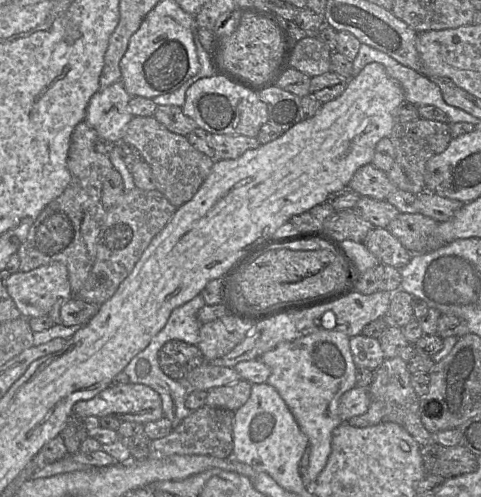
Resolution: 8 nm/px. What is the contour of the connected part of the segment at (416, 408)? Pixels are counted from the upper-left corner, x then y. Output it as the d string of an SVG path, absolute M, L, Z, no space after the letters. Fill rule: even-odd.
M396 356L386 359L374 370L374 378L368 387L370 405L368 410L359 416L348 420L348 424L365 428L385 422L394 422L403 427L421 447L432 442L431 433L425 428L420 418L420 397L411 384L412 374L408 370L407 362Z

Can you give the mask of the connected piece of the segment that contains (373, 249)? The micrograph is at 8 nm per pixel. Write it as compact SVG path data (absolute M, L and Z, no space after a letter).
M372 228L363 244L378 259L380 264L400 269L411 259L412 254L387 228Z

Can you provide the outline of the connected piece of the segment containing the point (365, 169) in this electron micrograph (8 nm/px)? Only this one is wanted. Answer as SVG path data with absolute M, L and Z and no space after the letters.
M371 163L360 167L353 174L348 186L360 197L366 196L376 200L386 200L397 189L385 171L376 168Z

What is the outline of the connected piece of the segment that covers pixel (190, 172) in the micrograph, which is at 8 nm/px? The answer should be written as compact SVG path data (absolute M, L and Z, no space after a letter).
M134 116L125 128L122 143L132 146L151 167L156 190L176 208L188 202L208 177L214 160L195 149L186 136L169 131L154 116Z

